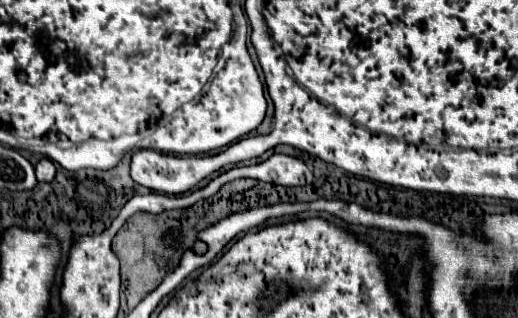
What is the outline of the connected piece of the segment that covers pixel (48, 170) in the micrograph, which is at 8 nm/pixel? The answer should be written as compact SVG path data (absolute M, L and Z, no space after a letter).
M40 159L38 163L36 163L36 179L38 181L52 181L54 179L54 173L56 173L56 167L54 167L54 163L50 161L50 159Z

